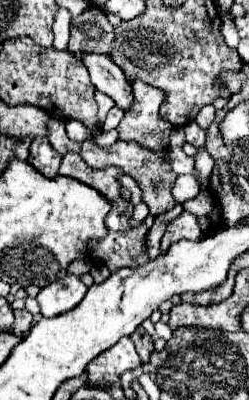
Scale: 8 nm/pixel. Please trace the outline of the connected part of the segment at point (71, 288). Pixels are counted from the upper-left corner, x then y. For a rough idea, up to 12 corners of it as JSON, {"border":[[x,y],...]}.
{"border":[[74,274],[44,286],[36,296],[40,314],[72,310],[88,288]]}

